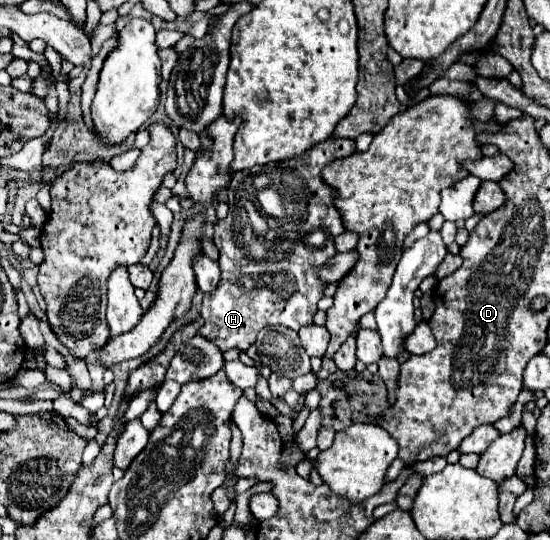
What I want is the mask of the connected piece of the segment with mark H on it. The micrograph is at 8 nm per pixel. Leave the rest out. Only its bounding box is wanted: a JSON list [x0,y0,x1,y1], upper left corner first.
[200,138,355,351]

